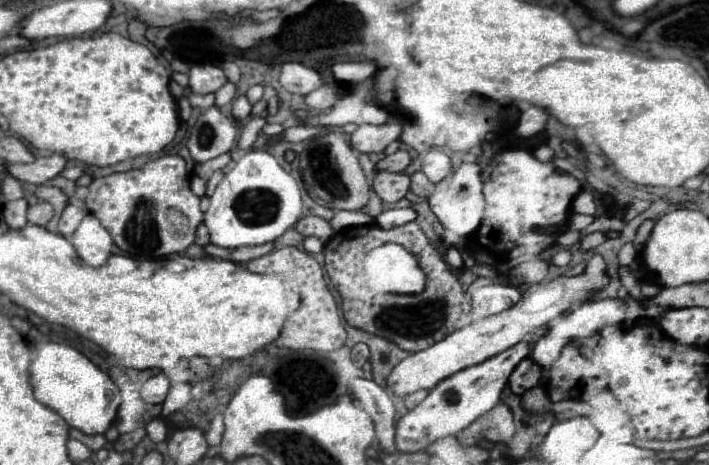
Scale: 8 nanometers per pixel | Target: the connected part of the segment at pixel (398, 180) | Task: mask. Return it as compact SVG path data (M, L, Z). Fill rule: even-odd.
M380 170L374 176L374 192L376 194L394 194L394 202L398 198L404 198L404 194L408 192L410 186L410 178L404 174L392 174L386 170Z

